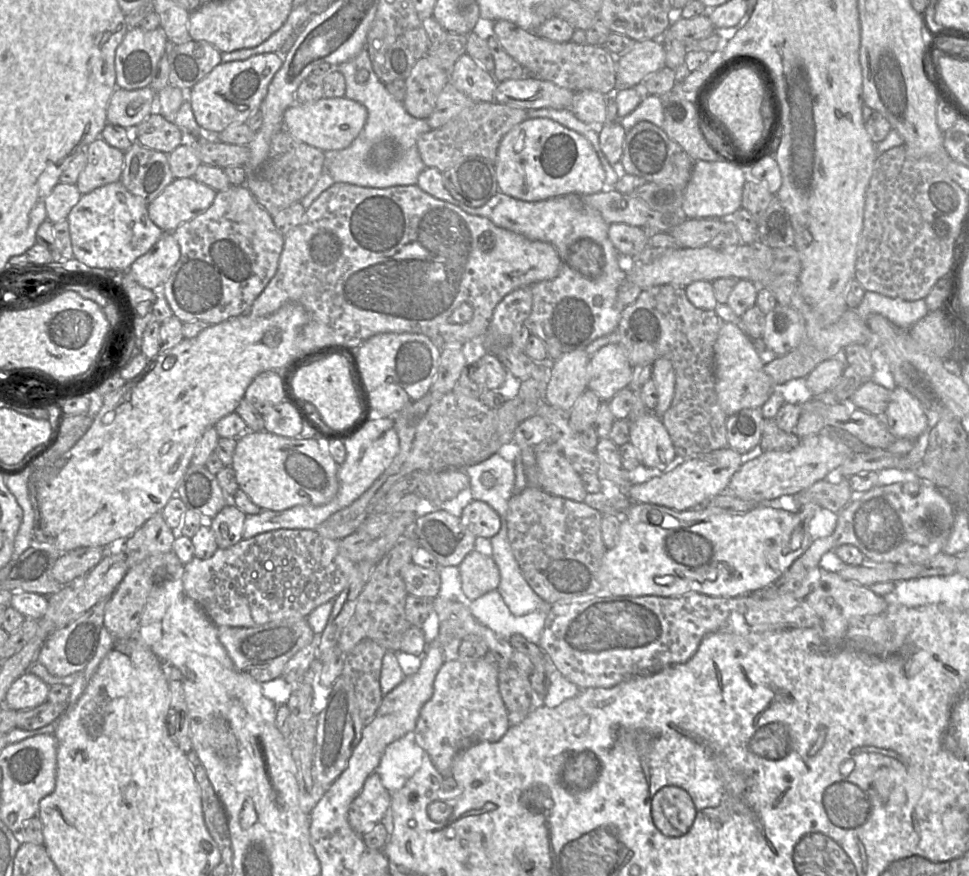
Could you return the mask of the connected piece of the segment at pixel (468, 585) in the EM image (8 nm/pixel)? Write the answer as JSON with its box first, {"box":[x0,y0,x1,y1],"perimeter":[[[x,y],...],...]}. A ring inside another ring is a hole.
{"box":[458,550,500,601],"perimeter":[[[473,550],[465,557],[458,568],[462,590],[471,601],[497,590],[500,584],[500,571],[491,556]]]}

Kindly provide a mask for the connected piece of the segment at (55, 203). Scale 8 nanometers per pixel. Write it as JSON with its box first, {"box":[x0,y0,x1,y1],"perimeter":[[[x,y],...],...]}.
{"box":[45,183,81,224],"perimeter":[[[58,183],[45,201],[47,220],[53,224],[67,220],[81,195],[76,184]]]}

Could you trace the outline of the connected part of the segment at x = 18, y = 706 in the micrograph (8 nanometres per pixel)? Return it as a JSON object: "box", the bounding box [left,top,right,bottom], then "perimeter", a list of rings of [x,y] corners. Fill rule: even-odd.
{"box":[5,672,50,711],"perimeter":[[[26,672],[9,688],[5,706],[15,711],[30,710],[47,702],[50,686],[38,676]]]}

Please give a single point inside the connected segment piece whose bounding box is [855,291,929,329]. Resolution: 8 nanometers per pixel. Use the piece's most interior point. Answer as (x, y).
(903, 313)

